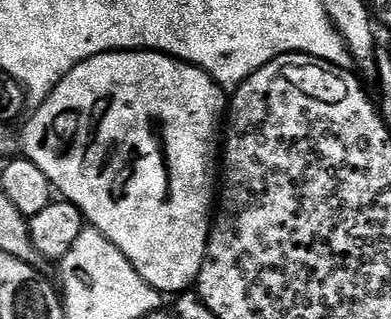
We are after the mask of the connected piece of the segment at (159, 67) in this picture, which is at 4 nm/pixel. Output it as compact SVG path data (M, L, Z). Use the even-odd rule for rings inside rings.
M108 51L75 65L75 69L71 69L71 73L67 73L67 77L59 81L56 89L41 103L36 104L34 111L37 112L33 116L30 114L20 124L20 154L39 165L39 169L43 169L43 174L47 176L47 181L51 181L54 192L64 202L74 203L80 209L86 224L110 239L127 257L127 261L131 261L135 273L139 273L139 277L143 277L147 285L161 292L162 296L176 297L196 284L209 244L211 216L215 211L215 164L219 159L219 120L223 115L221 98L223 92L211 76L190 63L182 63L181 60L163 55L160 51Z

